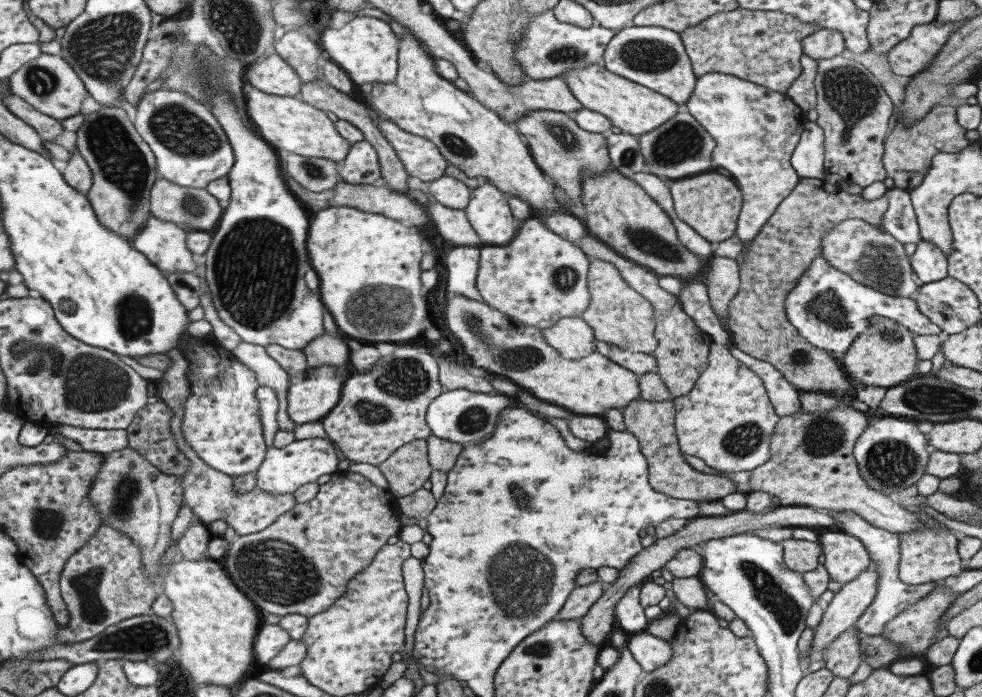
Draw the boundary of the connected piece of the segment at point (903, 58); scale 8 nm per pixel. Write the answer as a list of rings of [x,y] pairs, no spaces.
[[[931,22],[913,26],[909,36],[893,46],[885,55],[889,68],[893,74],[904,77],[921,74],[960,25]]]

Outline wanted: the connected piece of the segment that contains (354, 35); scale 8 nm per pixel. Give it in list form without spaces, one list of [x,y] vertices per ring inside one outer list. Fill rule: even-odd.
[[[370,12],[365,16],[357,16],[339,30],[326,28],[319,37],[319,44],[326,55],[325,59],[344,68],[355,85],[397,81],[397,74],[400,72],[401,44],[383,15]]]

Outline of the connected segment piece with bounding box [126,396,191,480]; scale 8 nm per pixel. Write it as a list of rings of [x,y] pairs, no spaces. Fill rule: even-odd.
[[[153,396],[148,406],[138,413],[132,426],[126,429],[129,431],[130,446],[133,449],[140,452],[151,464],[157,465],[165,474],[178,476],[182,480],[183,476],[190,471],[191,462],[171,432],[173,417],[174,412],[168,404]]]

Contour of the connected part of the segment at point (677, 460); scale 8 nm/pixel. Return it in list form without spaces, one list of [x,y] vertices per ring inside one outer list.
[[[639,398],[632,400],[625,408],[621,408],[624,430],[630,432],[637,440],[641,454],[645,457],[648,466],[649,487],[656,492],[665,494],[670,498],[693,500],[697,503],[719,501],[729,493],[735,492],[735,486],[725,475],[709,475],[693,469],[681,455],[675,436],[674,416],[675,407],[673,399],[667,399],[663,402],[653,402],[641,400]]]

